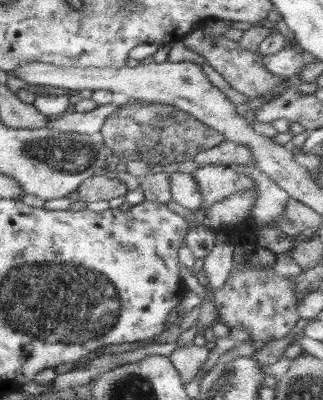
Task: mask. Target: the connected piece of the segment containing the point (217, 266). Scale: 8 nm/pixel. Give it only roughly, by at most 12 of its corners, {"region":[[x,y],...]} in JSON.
{"region":[[219,241],[203,268],[211,290],[222,288],[234,268],[234,244]]}

